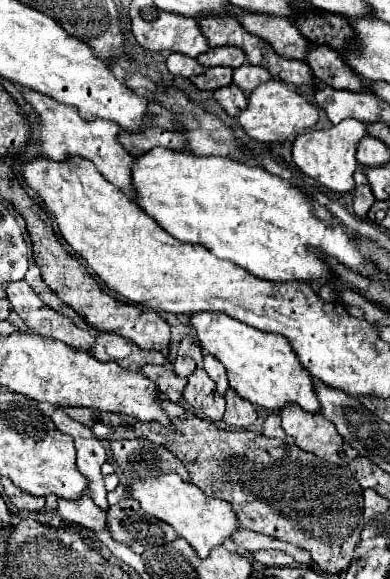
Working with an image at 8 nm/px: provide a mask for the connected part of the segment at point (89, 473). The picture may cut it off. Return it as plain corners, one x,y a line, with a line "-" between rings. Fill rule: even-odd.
61,408
53,412
51,420
63,434
73,436
77,448
77,468
87,478
89,496
103,512
107,512
109,502
107,502
107,490
101,474
101,464
107,460
107,454
101,440
91,430
87,430
87,426
79,422
71,422
71,418
67,418
67,414
63,414

